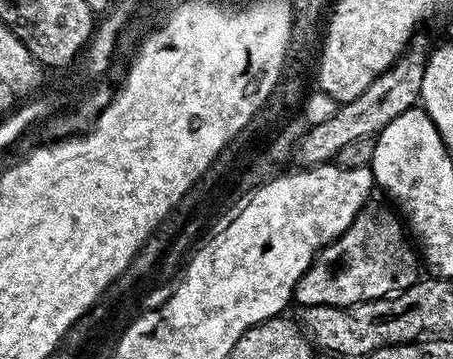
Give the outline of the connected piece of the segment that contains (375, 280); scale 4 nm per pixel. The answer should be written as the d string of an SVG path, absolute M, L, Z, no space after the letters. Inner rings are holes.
M367 202L344 234L318 251L294 288L294 300L299 305L346 307L362 300L393 296L420 279L420 260L415 245L406 241L408 232L399 213L393 207L374 203Z

